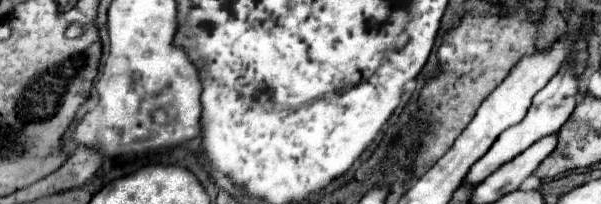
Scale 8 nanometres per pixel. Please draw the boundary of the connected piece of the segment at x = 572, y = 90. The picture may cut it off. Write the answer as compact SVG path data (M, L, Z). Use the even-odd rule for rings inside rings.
M567 64L561 68L561 72L557 76L553 76L549 80L549 84L533 98L533 104L527 112L527 116L523 118L523 122L519 122L517 126L511 126L509 130L505 130L497 142L489 148L489 152L479 158L471 170L467 172L463 184L479 184L483 182L491 172L495 172L499 166L503 166L505 162L509 162L511 158L515 158L517 154L525 152L533 142L537 142L539 138L543 136L549 136L549 134L555 134L557 128L561 128L561 124L565 124L565 120L571 116L573 108L575 108L575 102L577 102L577 74L573 72L573 68L569 68Z

